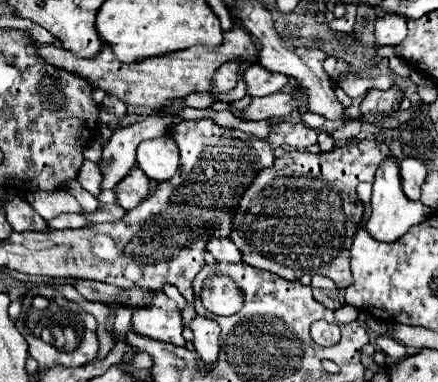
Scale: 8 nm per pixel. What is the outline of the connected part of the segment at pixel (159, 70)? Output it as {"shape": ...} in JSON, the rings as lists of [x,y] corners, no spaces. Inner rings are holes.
{"shape":[[[239,22],[235,24],[235,28],[231,32],[225,32],[225,40],[219,48],[193,46],[193,48],[169,52],[163,56],[143,58],[143,60],[137,60],[131,64],[119,62],[115,52],[109,50],[107,44],[99,50],[97,58],[79,58],[79,56],[71,54],[67,48],[63,48],[61,44],[35,44],[35,48],[37,48],[37,54],[41,54],[41,58],[45,58],[45,62],[89,80],[93,86],[105,90],[107,94],[121,98],[125,104],[151,106],[153,110],[163,108],[173,98],[185,98],[191,92],[209,92],[213,72],[223,62],[229,62],[229,60],[257,62],[257,54],[259,54],[257,44],[253,42],[251,34],[243,26],[239,26]]]}

